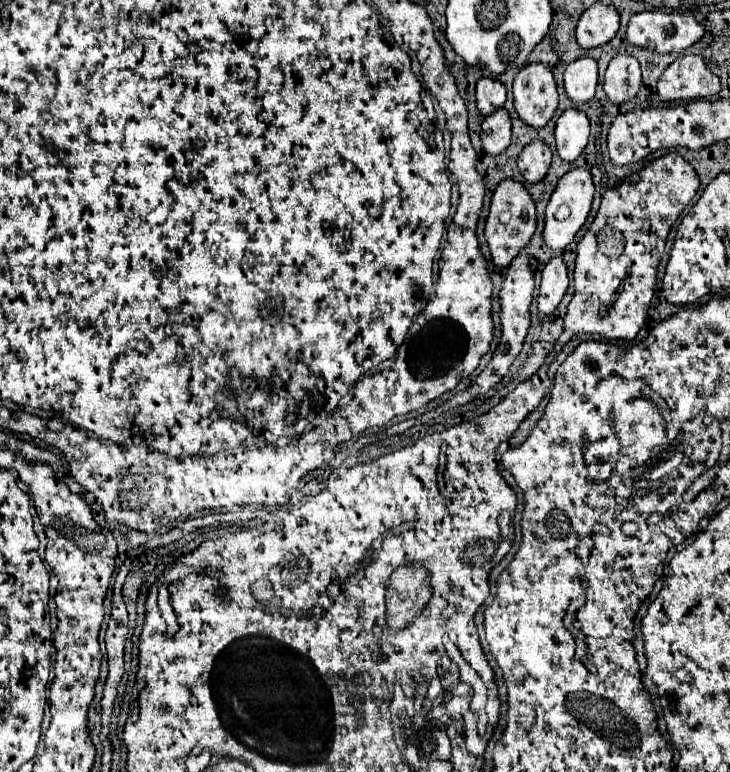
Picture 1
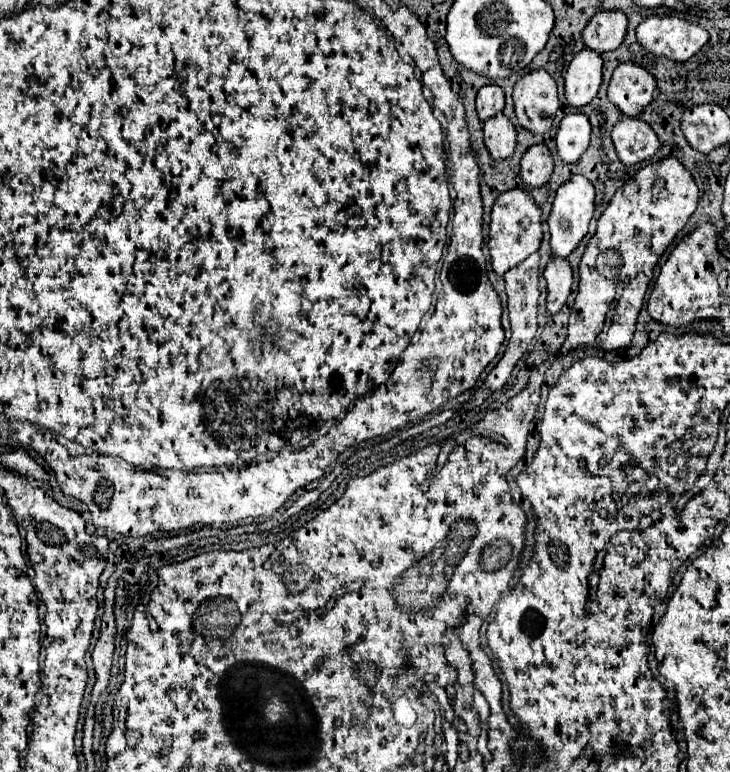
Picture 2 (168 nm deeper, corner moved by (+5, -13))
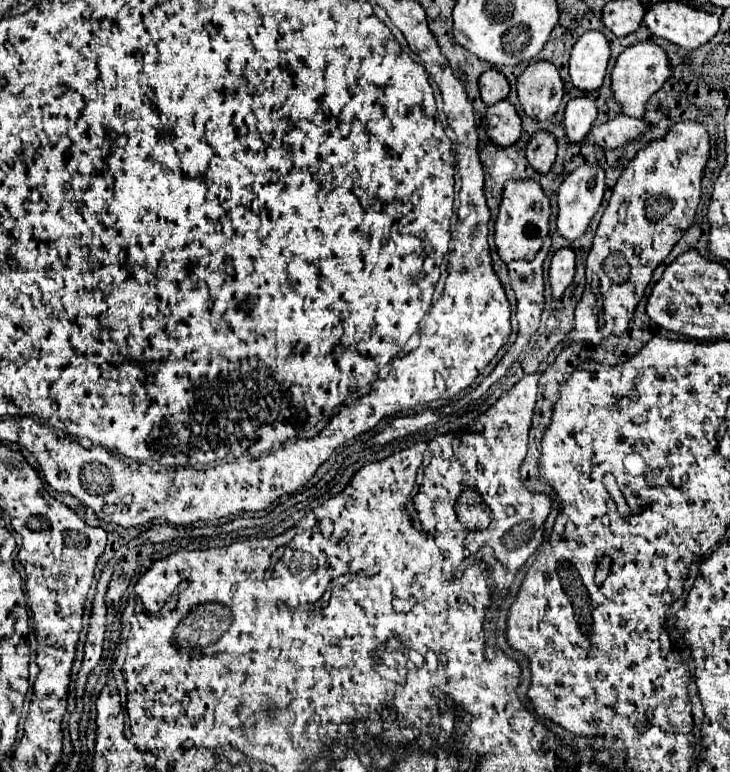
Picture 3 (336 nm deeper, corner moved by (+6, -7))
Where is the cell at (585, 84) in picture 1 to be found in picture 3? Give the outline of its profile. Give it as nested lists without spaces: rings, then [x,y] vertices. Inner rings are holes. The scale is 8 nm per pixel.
[[[590,30],[580,36],[570,56],[572,86],[580,92],[594,92],[602,86],[610,58],[608,40],[602,32]]]

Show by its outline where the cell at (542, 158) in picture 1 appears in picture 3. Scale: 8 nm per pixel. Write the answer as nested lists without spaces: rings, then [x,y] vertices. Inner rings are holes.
[[[544,130],[536,132],[526,146],[526,158],[538,174],[546,174],[556,160],[556,140],[554,140],[554,136],[550,132],[544,132]]]

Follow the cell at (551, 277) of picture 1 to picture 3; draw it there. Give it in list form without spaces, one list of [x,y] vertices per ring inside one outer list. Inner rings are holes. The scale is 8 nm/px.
[[[560,248],[554,252],[550,260],[550,274],[548,274],[548,282],[554,298],[560,298],[562,292],[572,284],[574,268],[576,268],[576,260],[570,248]]]

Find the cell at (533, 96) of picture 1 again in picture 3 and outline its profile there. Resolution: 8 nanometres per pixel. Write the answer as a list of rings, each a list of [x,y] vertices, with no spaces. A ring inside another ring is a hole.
[[[546,60],[530,64],[520,74],[516,88],[524,112],[536,120],[552,118],[564,96],[562,78],[556,66]]]

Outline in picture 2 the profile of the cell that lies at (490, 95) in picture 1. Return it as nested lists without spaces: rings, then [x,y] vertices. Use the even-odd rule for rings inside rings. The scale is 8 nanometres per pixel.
[[[487,84],[477,92],[477,114],[481,120],[487,120],[501,112],[505,106],[505,94],[499,86]]]

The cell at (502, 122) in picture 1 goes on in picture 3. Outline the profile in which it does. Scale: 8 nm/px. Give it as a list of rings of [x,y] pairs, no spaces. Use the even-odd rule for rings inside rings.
[[[502,100],[486,112],[486,134],[496,146],[512,146],[520,138],[520,118],[508,100]]]

